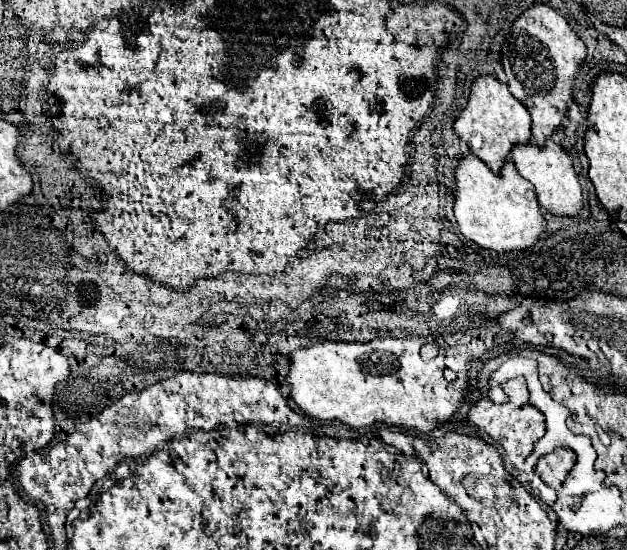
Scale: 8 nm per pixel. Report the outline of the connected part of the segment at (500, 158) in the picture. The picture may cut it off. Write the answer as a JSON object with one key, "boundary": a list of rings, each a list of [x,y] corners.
{"boundary":[[[482,75],[472,85],[472,95],[468,101],[468,107],[462,111],[462,115],[454,123],[456,135],[468,145],[470,153],[476,155],[480,161],[484,161],[496,175],[500,175],[500,169],[506,161],[512,159],[510,151],[516,145],[528,145],[532,143],[530,133],[530,113],[512,97],[508,87],[500,83],[496,77]]]}

